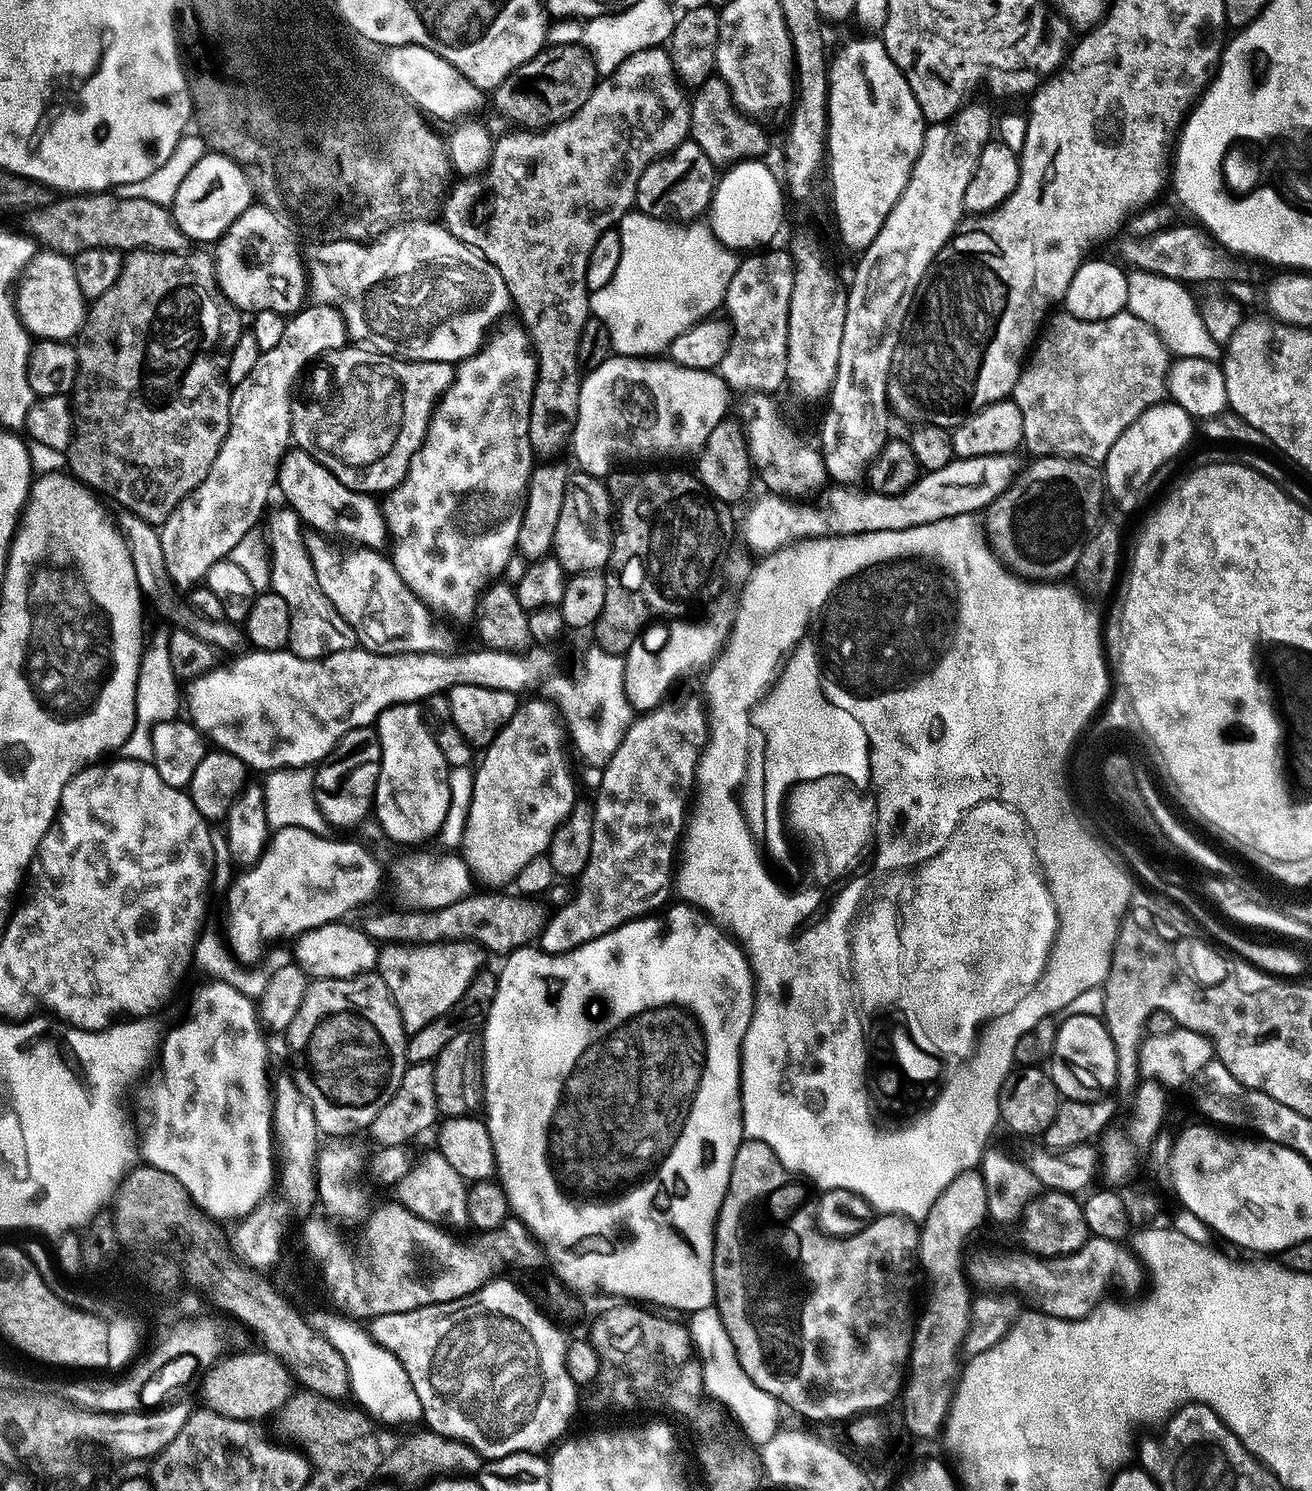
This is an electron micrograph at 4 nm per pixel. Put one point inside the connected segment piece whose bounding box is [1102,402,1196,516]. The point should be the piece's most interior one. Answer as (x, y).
(1158, 435)

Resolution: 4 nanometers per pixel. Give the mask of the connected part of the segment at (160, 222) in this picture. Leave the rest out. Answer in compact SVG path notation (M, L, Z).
M111 191L68 194L53 199L51 204L33 211L31 216L31 231L45 249L53 252L75 254L87 248L115 248L127 254L148 248L151 252L183 254L190 248L188 236L174 222L171 211L165 205L146 202L146 198L122 198Z

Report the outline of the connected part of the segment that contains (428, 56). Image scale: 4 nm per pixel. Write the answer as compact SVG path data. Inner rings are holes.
M417 44L389 47L384 54L381 76L391 77L401 87L402 94L419 100L421 110L440 120L455 121L465 114L472 114L482 96L481 89L474 87L452 64L434 54L434 50L426 50L426 46Z

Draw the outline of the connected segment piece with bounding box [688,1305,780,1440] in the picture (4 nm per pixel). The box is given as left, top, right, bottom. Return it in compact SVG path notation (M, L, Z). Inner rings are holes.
M706 1306L704 1308L697 1307L689 1317L688 1329L693 1335L698 1336L698 1344L702 1346L704 1352L712 1354L714 1362L708 1362L705 1368L706 1384L708 1388L712 1388L712 1392L716 1394L728 1394L728 1382L735 1385L736 1404L734 1410L740 1416L740 1420L744 1422L746 1430L750 1436L758 1436L764 1440L770 1440L775 1432L779 1429L778 1424L778 1407L779 1401L769 1392L762 1391L760 1387L756 1387L753 1380L741 1368L741 1364L737 1360L736 1351L733 1343L730 1342L730 1336L725 1330L724 1323L721 1320L720 1312L717 1307ZM718 1376L718 1378L716 1378Z

